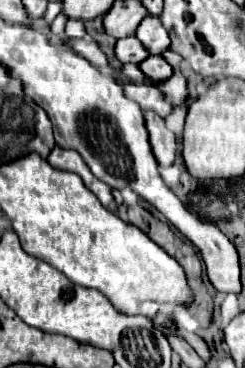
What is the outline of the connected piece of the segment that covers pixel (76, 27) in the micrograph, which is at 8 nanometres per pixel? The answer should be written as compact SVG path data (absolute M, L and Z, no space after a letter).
M68 20L65 27L66 35L70 38L81 39L87 35L82 20Z

